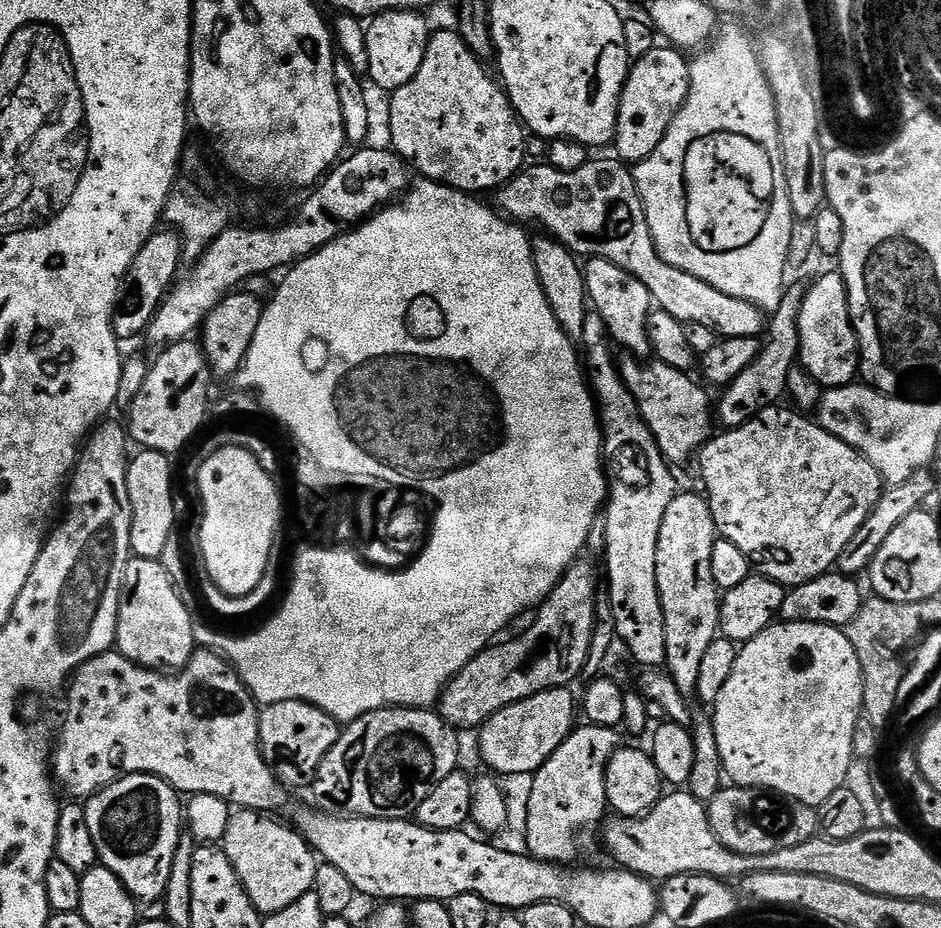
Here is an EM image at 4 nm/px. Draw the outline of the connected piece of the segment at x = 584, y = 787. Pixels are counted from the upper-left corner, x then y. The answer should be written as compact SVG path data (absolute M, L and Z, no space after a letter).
M577 727L531 777L528 821L524 824L524 832L528 835L527 851L536 859L544 860L547 864L571 865L571 860L576 856L576 835L583 828L596 823L599 825L605 819L604 812L609 811L606 766L613 749L600 748L600 736L601 729Z

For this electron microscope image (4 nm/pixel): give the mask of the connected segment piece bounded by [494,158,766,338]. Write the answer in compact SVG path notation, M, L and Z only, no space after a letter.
M589 159L573 172L563 172L547 162L537 163L495 193L495 207L513 222L529 220L541 224L544 227L541 229L551 233L577 257L614 262L626 274L634 274L650 290L653 305L679 324L707 326L720 338L763 337L764 309L742 298L722 294L722 290L702 282L702 278L694 278L694 274L686 274L663 260L652 242L633 169L619 159L611 159Z

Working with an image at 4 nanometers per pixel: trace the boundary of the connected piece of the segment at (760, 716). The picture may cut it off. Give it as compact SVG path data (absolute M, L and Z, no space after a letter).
M777 622L770 625L766 630L762 630L762 634L758 634L753 640L749 640L747 644L743 645L736 653L736 665L734 666L734 674L730 674L729 680L726 682L726 686L722 686L722 694L718 694L716 703L714 705L714 711L711 713L712 725L716 731L716 737L718 738L718 754L722 758L722 766L724 767L724 775L733 785L741 788L751 788L753 790L763 790L768 794L775 794L777 797L785 798L789 796L789 801L797 804L805 804L814 809L819 809L822 802L826 802L826 798L830 798L830 794L834 794L834 790L844 787L844 779L846 778L846 772L850 767L853 760L853 739L855 726L858 723L860 716L864 711L864 675L862 674L862 666L858 662L858 654L854 654L854 646L850 646L850 638L847 631L835 628L829 624L815 624L814 622L794 622L793 624L787 622Z

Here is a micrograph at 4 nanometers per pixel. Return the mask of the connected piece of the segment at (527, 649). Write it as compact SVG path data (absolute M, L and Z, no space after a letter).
M580 558L576 563L564 569L552 593L544 599L543 604L539 605L537 612L540 613L537 614L536 621L525 630L521 640L508 640L505 644L497 643L495 646L485 648L473 660L466 662L466 666L462 666L460 673L446 685L438 701L438 711L441 718L451 728L479 729L480 725L485 724L491 716L498 714L498 710L514 702L522 702L522 698L542 694L542 690L567 688L573 683L571 680L581 679L587 655L590 654L591 636L594 634L598 591L596 572L587 563L592 565L587 559Z

